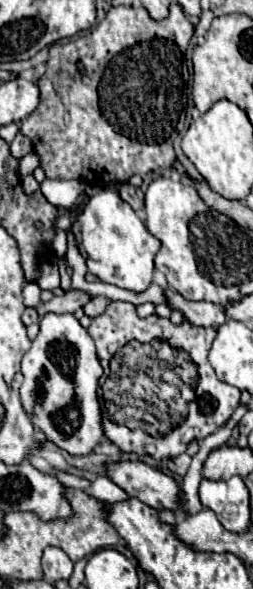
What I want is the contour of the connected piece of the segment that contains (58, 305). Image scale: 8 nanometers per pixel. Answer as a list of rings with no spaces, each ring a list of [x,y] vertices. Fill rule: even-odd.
[[[69,290],[61,296],[55,296],[51,302],[43,304],[37,312],[39,316],[47,314],[47,312],[57,312],[57,314],[65,314],[65,312],[75,312],[79,308],[83,308],[87,302],[91,300],[91,296],[83,290]]]

